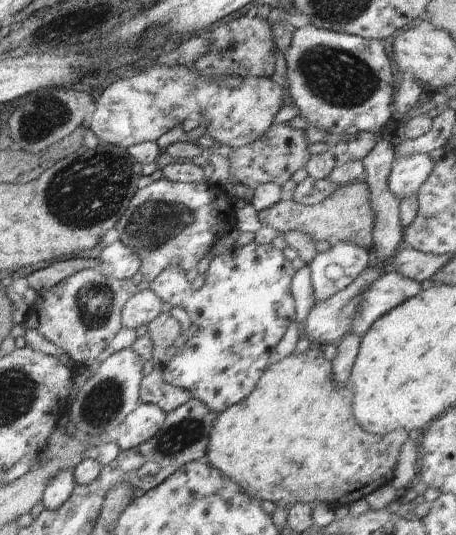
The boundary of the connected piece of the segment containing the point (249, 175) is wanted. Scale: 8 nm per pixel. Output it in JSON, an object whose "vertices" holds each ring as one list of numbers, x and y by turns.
{"vertices":[[289,122,273,123,266,130,265,136,254,143,238,147,238,150,229,156,230,176,235,176,238,182,247,188,255,188,263,183,275,183,281,187,294,172,304,168,311,156,307,151,309,145,303,129,292,128]]}

